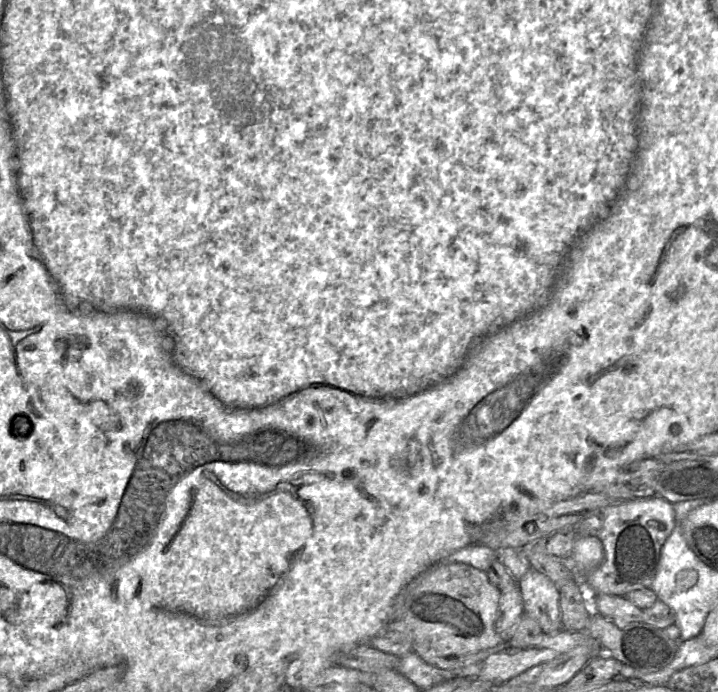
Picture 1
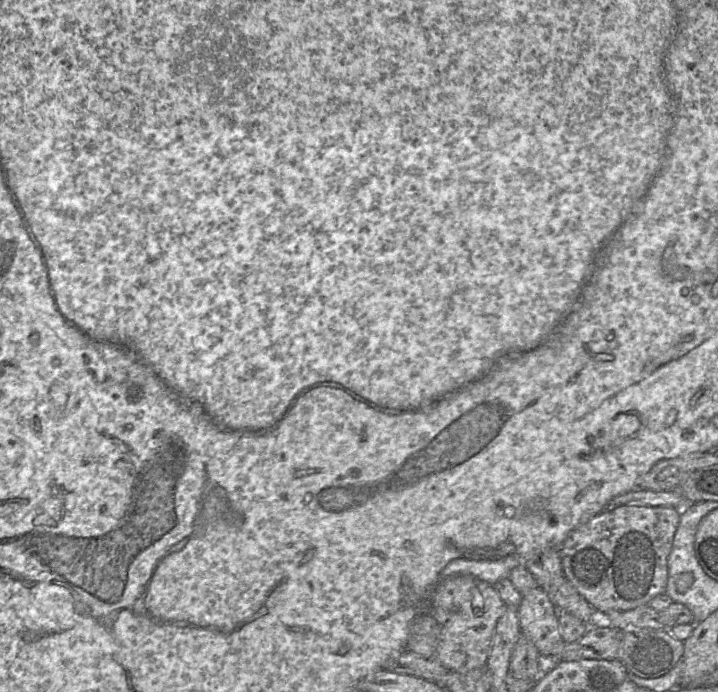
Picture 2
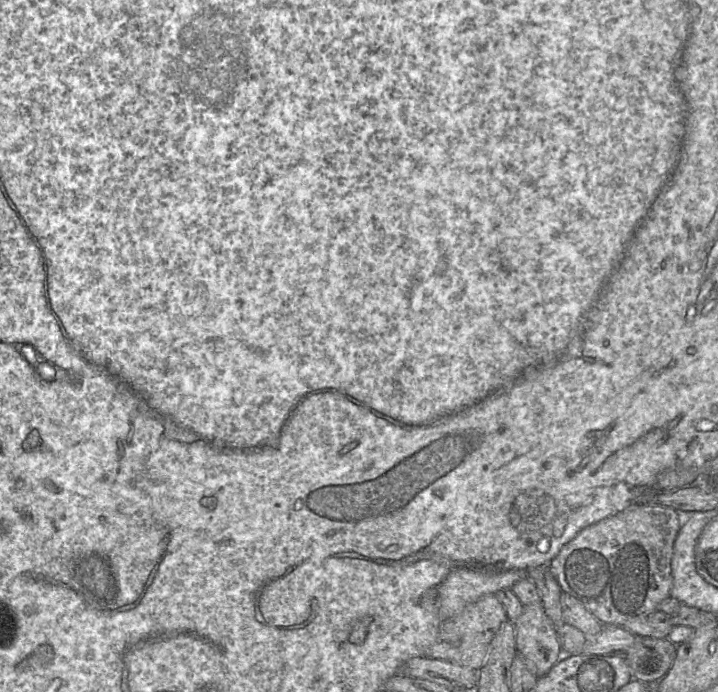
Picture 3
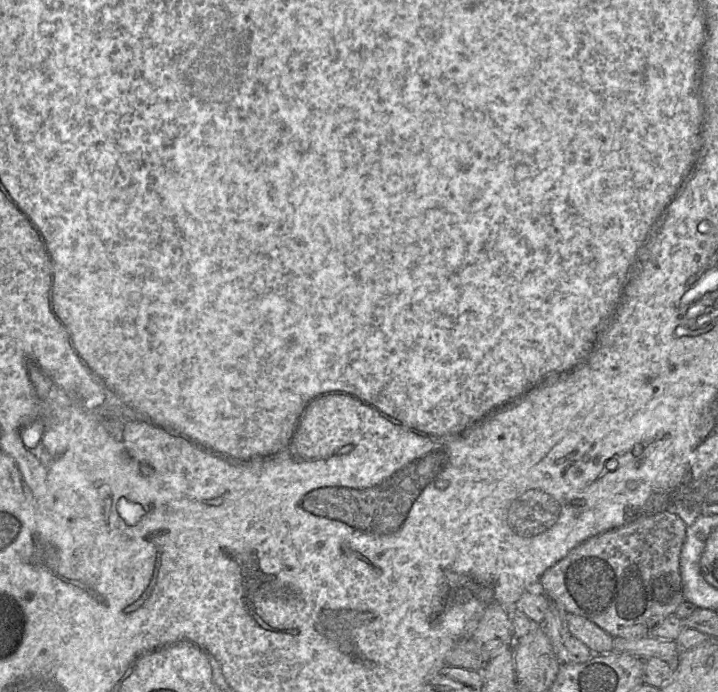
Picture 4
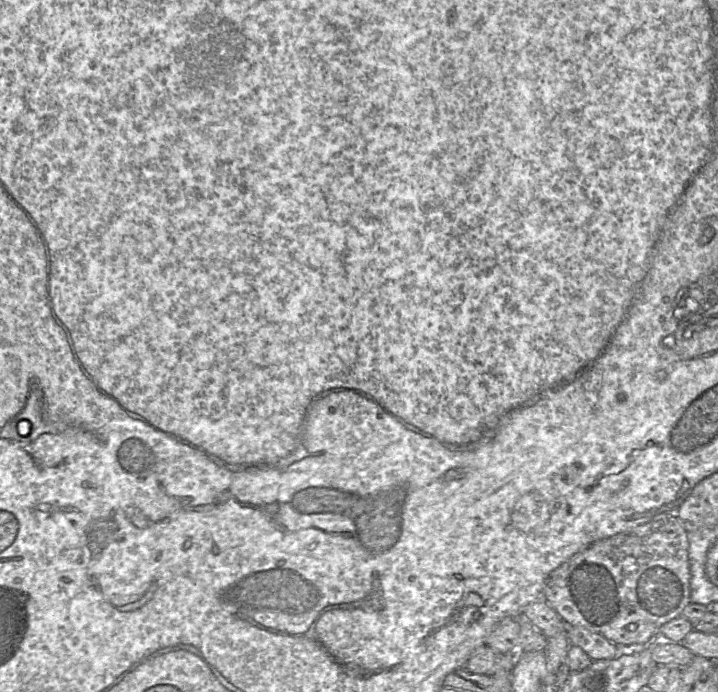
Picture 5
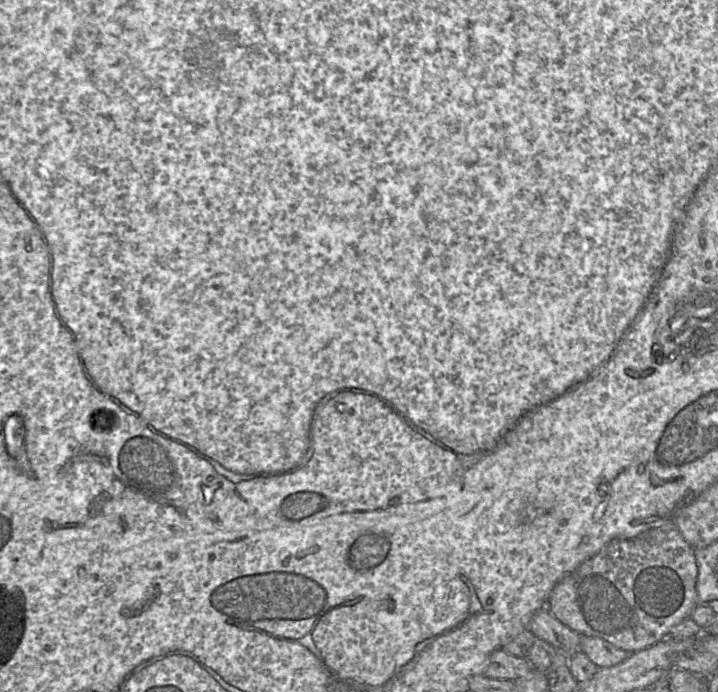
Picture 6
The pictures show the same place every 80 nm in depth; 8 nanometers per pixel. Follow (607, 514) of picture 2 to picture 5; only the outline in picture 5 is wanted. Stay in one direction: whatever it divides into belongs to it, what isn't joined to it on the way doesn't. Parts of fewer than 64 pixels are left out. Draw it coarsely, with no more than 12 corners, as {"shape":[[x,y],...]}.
{"shape":[[676,512],[597,541],[542,598],[623,654],[690,601]]}

